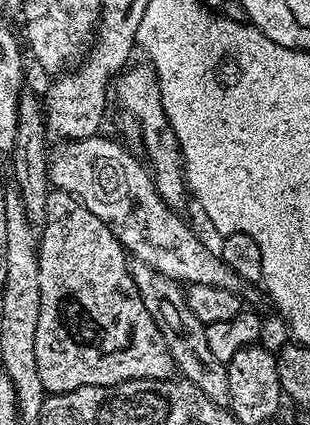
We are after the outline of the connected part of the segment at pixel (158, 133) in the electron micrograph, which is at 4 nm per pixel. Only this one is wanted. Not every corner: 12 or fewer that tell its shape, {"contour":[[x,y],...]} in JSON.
{"contour":[[130,65],[117,102],[141,125],[144,157],[168,206],[187,198],[181,145],[153,67]]}

